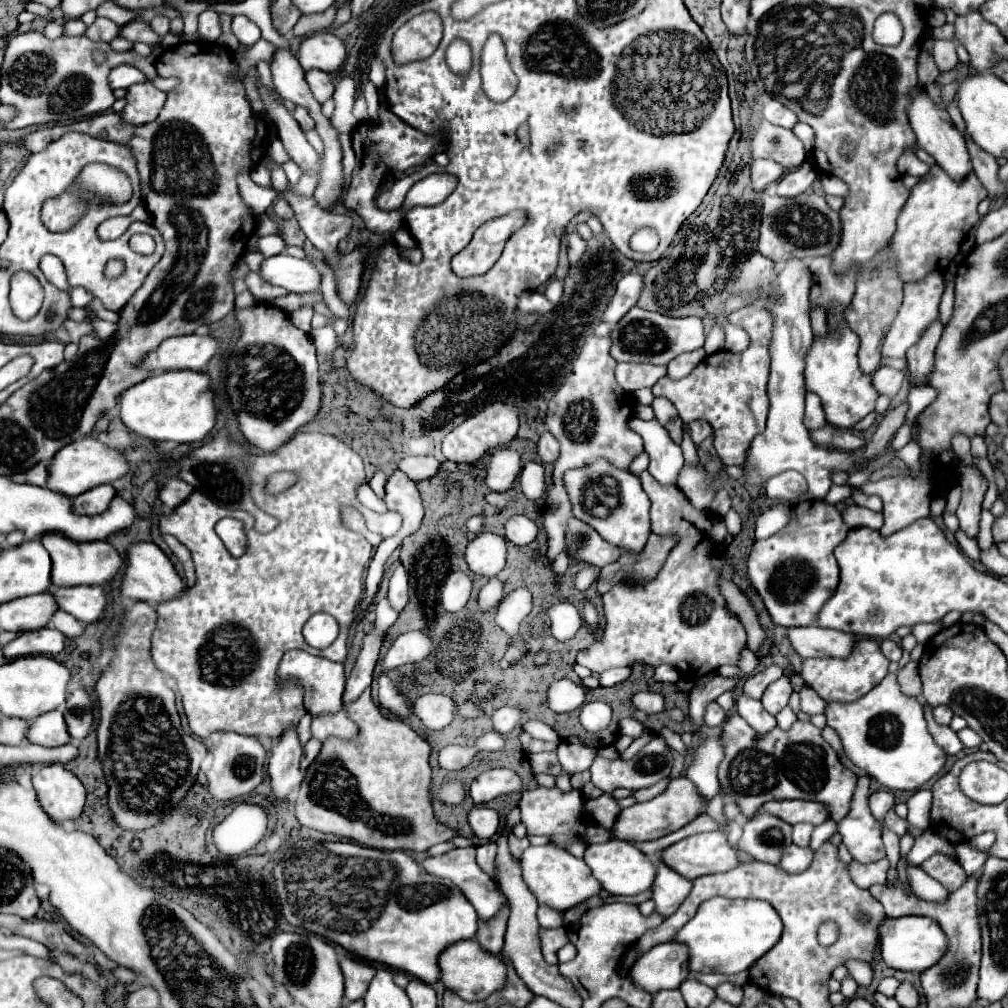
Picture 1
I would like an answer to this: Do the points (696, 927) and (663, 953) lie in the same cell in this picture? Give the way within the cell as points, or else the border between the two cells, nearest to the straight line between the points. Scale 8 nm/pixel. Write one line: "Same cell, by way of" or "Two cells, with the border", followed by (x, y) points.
Two cells, with the border (671, 941), (678, 942), (679, 944), (684, 944), (688, 948), (687, 966), (691, 976)

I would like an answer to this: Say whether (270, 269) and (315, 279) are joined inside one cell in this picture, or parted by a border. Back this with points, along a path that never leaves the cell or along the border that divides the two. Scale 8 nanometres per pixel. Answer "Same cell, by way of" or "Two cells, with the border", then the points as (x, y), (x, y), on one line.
Same cell, by way of (292, 276)

